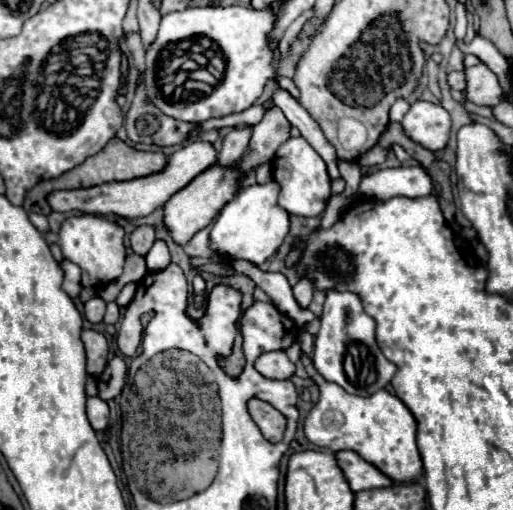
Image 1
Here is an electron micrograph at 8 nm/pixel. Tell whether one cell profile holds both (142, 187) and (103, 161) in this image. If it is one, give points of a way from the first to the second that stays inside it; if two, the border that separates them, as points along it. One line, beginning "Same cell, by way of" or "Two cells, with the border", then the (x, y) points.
Two cells, with the border (57, 190), (78, 190), (106, 184), (107, 182), (122, 182), (150, 176), (151, 174), (162, 172), (163, 168), (167, 165), (168, 158)

